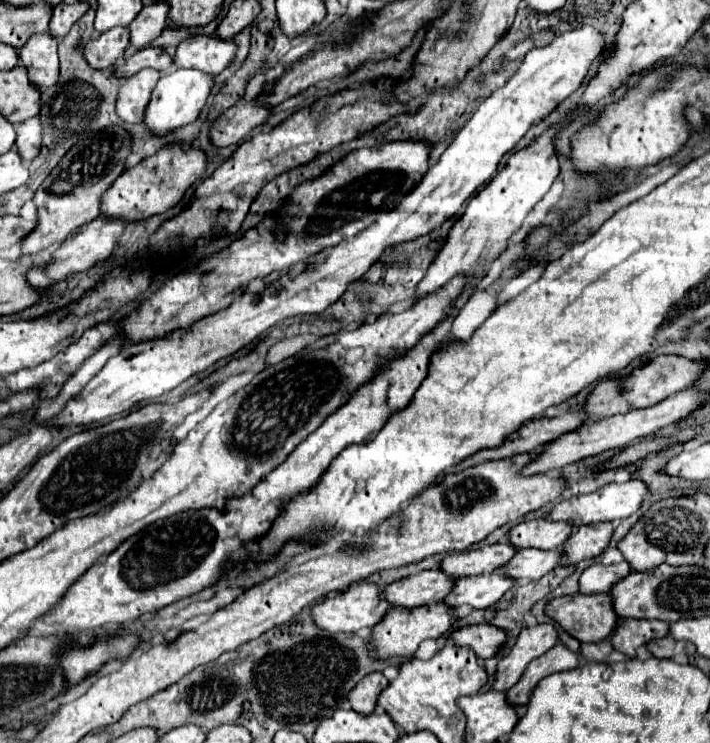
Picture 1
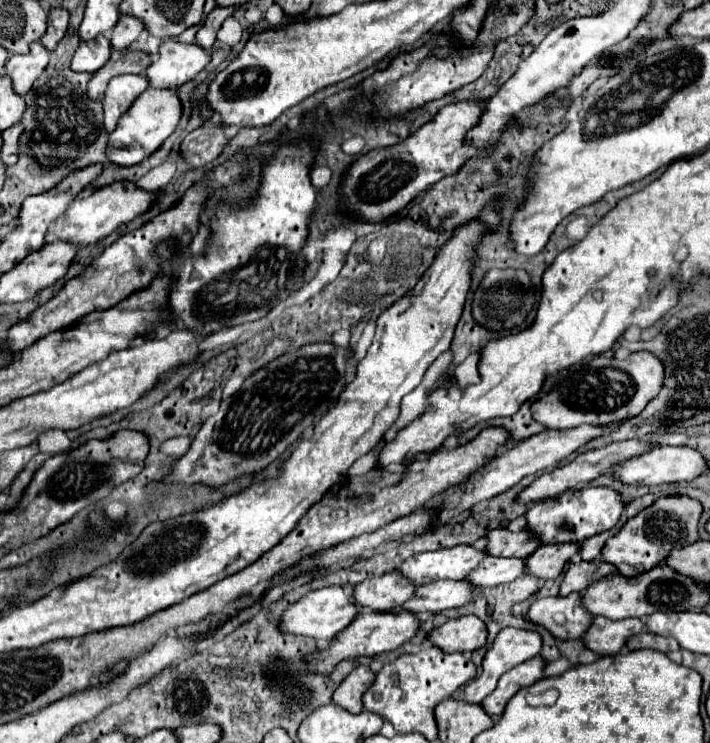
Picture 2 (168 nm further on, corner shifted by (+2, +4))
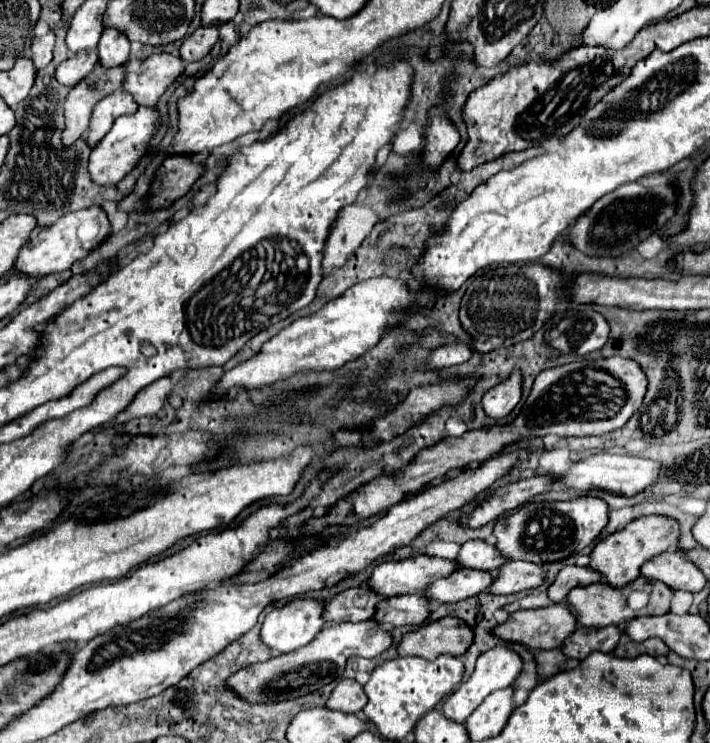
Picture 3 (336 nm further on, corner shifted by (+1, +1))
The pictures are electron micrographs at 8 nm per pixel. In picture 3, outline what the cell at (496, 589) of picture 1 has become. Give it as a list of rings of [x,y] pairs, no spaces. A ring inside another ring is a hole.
[[[406,594],[382,600],[378,604],[374,620],[378,624],[392,624],[392,626],[406,626],[406,624],[424,624],[428,618],[428,600],[420,594]]]

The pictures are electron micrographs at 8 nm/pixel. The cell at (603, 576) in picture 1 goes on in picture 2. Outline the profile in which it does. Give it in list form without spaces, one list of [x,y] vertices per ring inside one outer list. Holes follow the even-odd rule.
[[[581,561],[581,563],[573,563],[567,573],[565,573],[565,579],[561,583],[561,595],[569,595],[571,591],[585,591],[593,581],[605,577],[605,575],[611,575],[615,573],[617,567],[607,563],[607,561],[601,561],[601,563],[593,563],[593,561]]]

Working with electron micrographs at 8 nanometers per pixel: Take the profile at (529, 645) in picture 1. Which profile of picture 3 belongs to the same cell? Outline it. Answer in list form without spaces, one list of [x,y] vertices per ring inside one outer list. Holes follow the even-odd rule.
[[[496,646],[496,648],[488,650],[488,652],[484,652],[484,654],[478,658],[476,670],[472,672],[472,676],[470,676],[466,682],[462,682],[462,684],[446,698],[446,702],[444,702],[444,706],[442,706],[442,714],[444,714],[448,720],[456,720],[458,724],[462,724],[462,722],[484,702],[484,698],[486,698],[488,694],[492,694],[492,692],[496,692],[496,690],[502,690],[502,688],[508,688],[508,686],[518,678],[520,670],[522,670],[522,660],[520,660],[520,656],[518,656],[514,650],[510,650],[510,648],[506,648],[506,646]]]

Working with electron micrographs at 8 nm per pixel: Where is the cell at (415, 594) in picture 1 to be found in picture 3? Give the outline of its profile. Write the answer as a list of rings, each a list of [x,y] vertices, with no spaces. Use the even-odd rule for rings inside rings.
[[[366,586],[348,588],[338,592],[330,602],[324,602],[324,618],[328,622],[364,622],[374,616],[380,600],[384,600],[384,596]]]

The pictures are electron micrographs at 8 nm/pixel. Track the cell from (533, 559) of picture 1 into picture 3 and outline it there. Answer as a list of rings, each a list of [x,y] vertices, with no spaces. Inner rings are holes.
[[[462,568],[462,570],[454,570],[452,576],[448,576],[448,578],[436,580],[422,594],[428,600],[436,600],[436,602],[444,602],[444,604],[458,602],[458,600],[476,596],[476,594],[488,590],[492,580],[494,580],[494,576],[490,572]]]

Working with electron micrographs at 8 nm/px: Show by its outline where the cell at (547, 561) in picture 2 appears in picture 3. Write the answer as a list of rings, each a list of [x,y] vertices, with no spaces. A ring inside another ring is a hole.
[[[512,560],[502,564],[494,572],[494,584],[490,584],[488,592],[494,594],[516,594],[520,590],[532,590],[538,588],[544,582],[542,566],[532,562],[520,562]]]

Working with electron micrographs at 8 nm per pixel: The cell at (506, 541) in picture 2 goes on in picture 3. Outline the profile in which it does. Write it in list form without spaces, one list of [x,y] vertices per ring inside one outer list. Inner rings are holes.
[[[468,540],[462,544],[454,562],[458,564],[458,568],[494,572],[498,566],[506,562],[506,558],[492,544],[486,544],[484,540]]]

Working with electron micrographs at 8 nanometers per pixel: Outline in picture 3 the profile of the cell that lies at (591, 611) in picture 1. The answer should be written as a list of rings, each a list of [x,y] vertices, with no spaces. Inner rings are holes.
[[[560,602],[560,604],[552,604],[546,608],[536,608],[536,610],[516,610],[514,614],[510,614],[510,618],[502,624],[498,624],[492,632],[492,636],[504,640],[504,642],[514,642],[520,644],[524,648],[528,648],[530,652],[536,650],[552,650],[558,648],[562,644],[562,640],[574,632],[576,628],[576,618],[570,614],[568,604]]]

